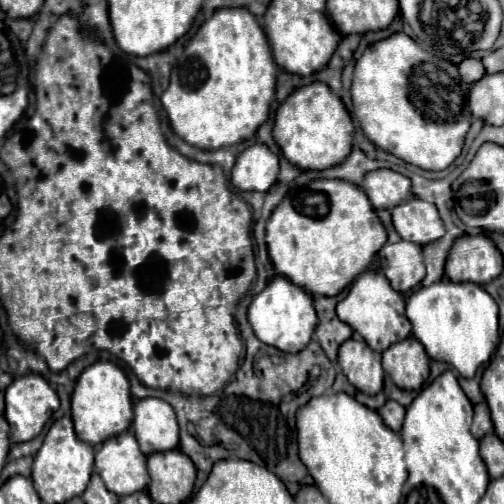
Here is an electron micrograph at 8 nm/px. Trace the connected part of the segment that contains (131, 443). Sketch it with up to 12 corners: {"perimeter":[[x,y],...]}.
{"perimeter":[[132,432],[96,444],[94,470],[116,496],[148,486]]}

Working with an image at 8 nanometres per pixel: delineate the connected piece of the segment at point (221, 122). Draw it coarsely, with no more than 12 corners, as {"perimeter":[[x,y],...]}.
{"perimeter":[[246,8],[216,10],[162,94],[218,150],[268,120],[276,64]]}

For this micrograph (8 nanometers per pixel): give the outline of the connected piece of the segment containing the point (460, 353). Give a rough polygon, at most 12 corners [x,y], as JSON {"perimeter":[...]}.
{"perimeter":[[480,284],[418,288],[412,336],[464,378],[498,346],[498,304]]}

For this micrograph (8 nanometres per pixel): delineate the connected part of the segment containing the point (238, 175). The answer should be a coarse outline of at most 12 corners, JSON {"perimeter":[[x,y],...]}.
{"perimeter":[[262,142],[238,154],[232,186],[266,192],[278,156]]}

